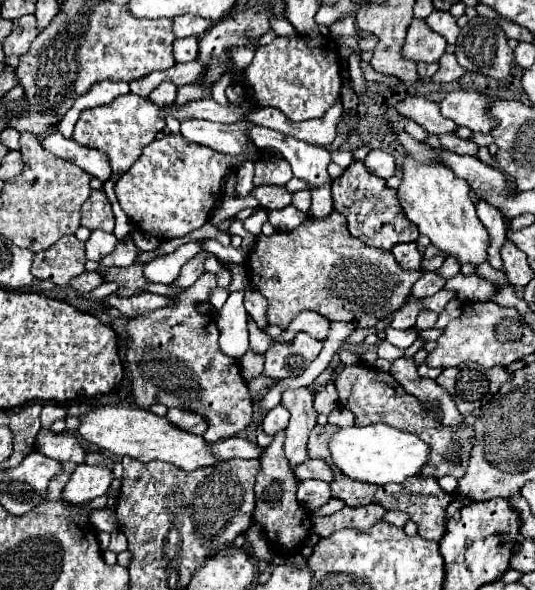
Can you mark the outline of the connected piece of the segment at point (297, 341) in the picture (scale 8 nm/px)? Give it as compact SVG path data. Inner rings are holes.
M297 333L291 343L279 343L277 349L269 349L265 353L265 377L287 379L299 377L309 363L321 353L323 343L313 339L309 333Z

